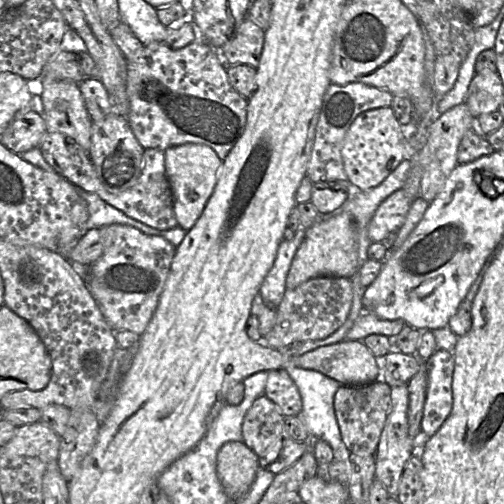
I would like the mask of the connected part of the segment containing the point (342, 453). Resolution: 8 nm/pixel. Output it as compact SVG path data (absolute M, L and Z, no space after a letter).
M292 356L285 364L285 369L289 376L295 382L302 398L301 416L305 425L314 439L321 439L326 441L332 448L334 459L337 461L350 461L351 452L346 447L338 425L335 408L334 396L341 386L341 384L318 371L303 369L294 364L294 357Z

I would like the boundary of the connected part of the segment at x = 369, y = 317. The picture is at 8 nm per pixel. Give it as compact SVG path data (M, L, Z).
M362 312L348 331L345 340L360 340L371 334L388 337L396 336L407 326L402 320L388 320L380 318L371 312Z

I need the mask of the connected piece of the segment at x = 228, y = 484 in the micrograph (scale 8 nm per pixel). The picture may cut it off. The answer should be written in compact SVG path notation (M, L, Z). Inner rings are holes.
M243 441L225 443L217 455L217 474L232 501L248 492L259 467L259 456Z

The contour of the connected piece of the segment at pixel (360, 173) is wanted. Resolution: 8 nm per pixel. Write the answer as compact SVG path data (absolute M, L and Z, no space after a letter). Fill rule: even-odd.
M391 106L360 113L349 127L342 146L342 159L348 181L355 189L380 185L405 159L406 129L396 119Z

